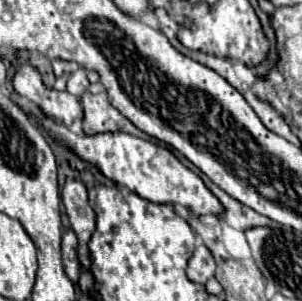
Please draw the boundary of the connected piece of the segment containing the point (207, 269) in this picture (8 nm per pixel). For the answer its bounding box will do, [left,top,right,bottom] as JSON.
[186,246,216,284]

